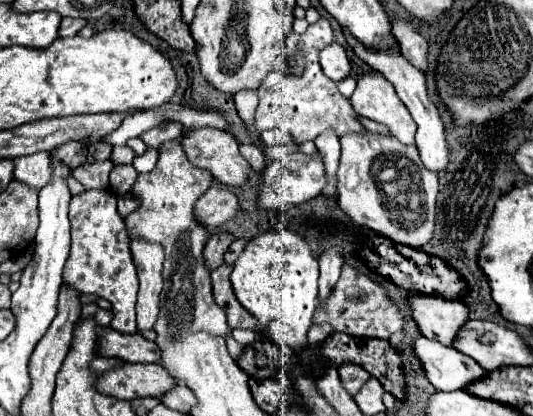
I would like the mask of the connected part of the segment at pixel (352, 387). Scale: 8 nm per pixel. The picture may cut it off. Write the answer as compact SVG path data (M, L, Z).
M340 365L338 367L338 373L340 373L340 381L342 381L342 387L354 395L360 391L360 387L366 383L366 371L362 371L362 367L354 367L354 365Z

